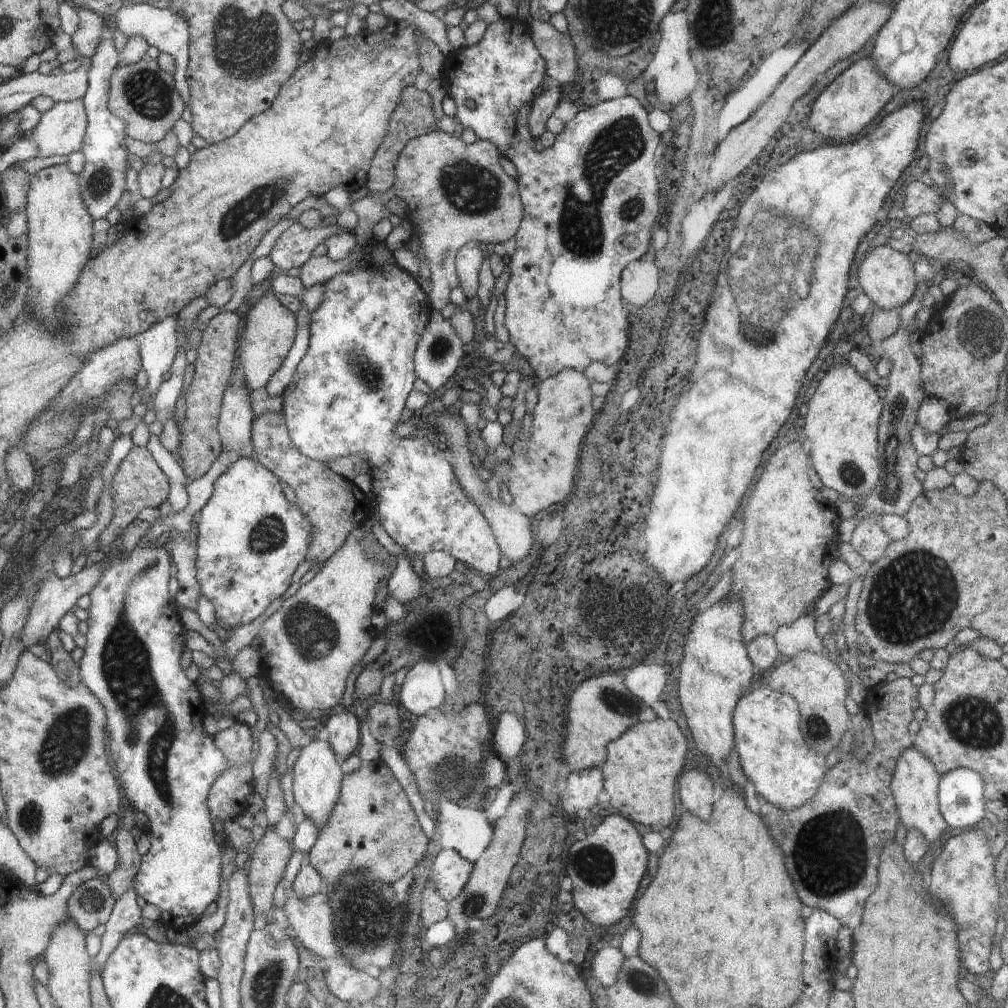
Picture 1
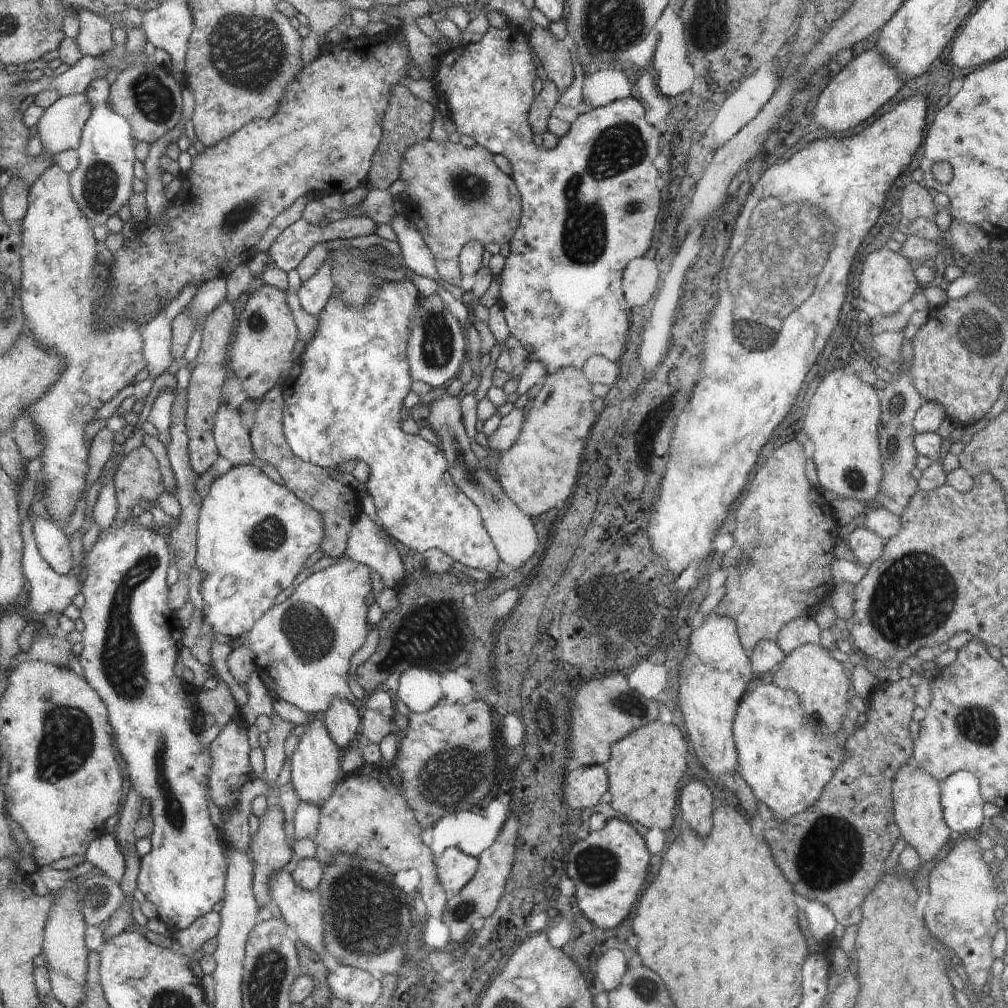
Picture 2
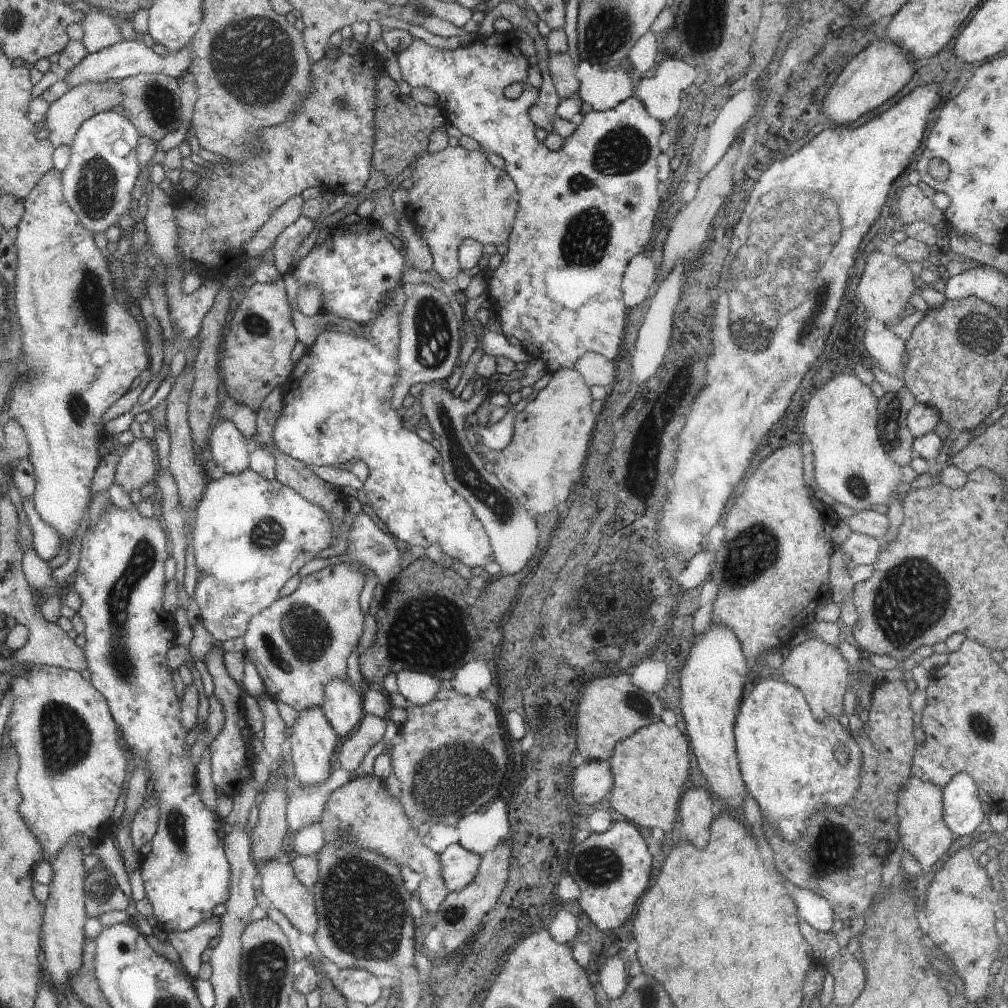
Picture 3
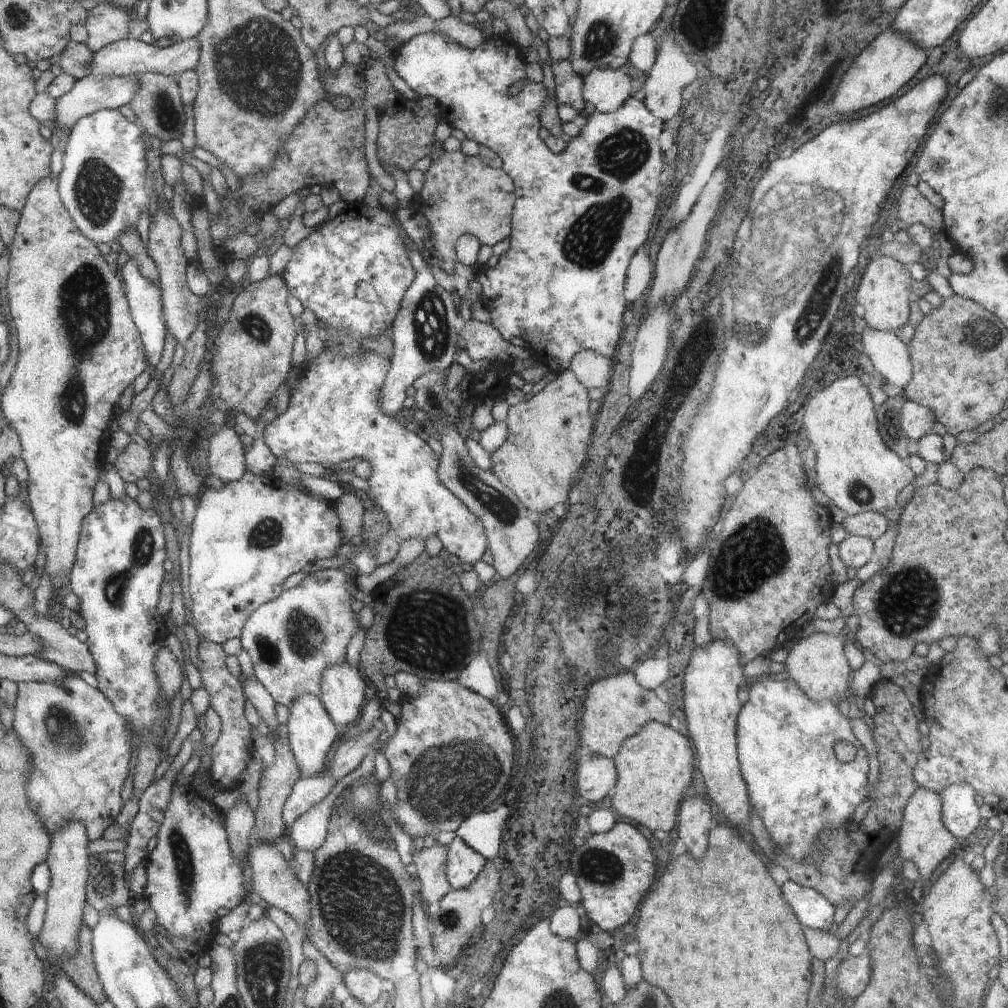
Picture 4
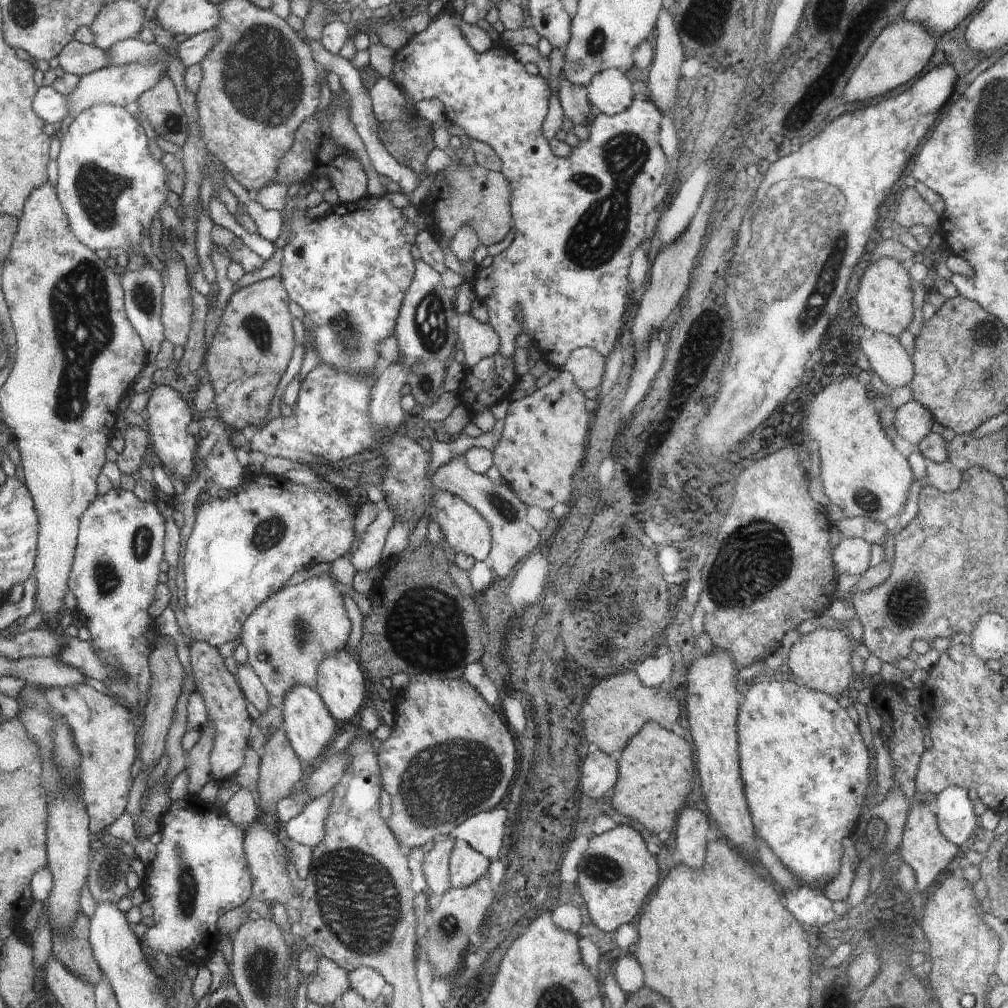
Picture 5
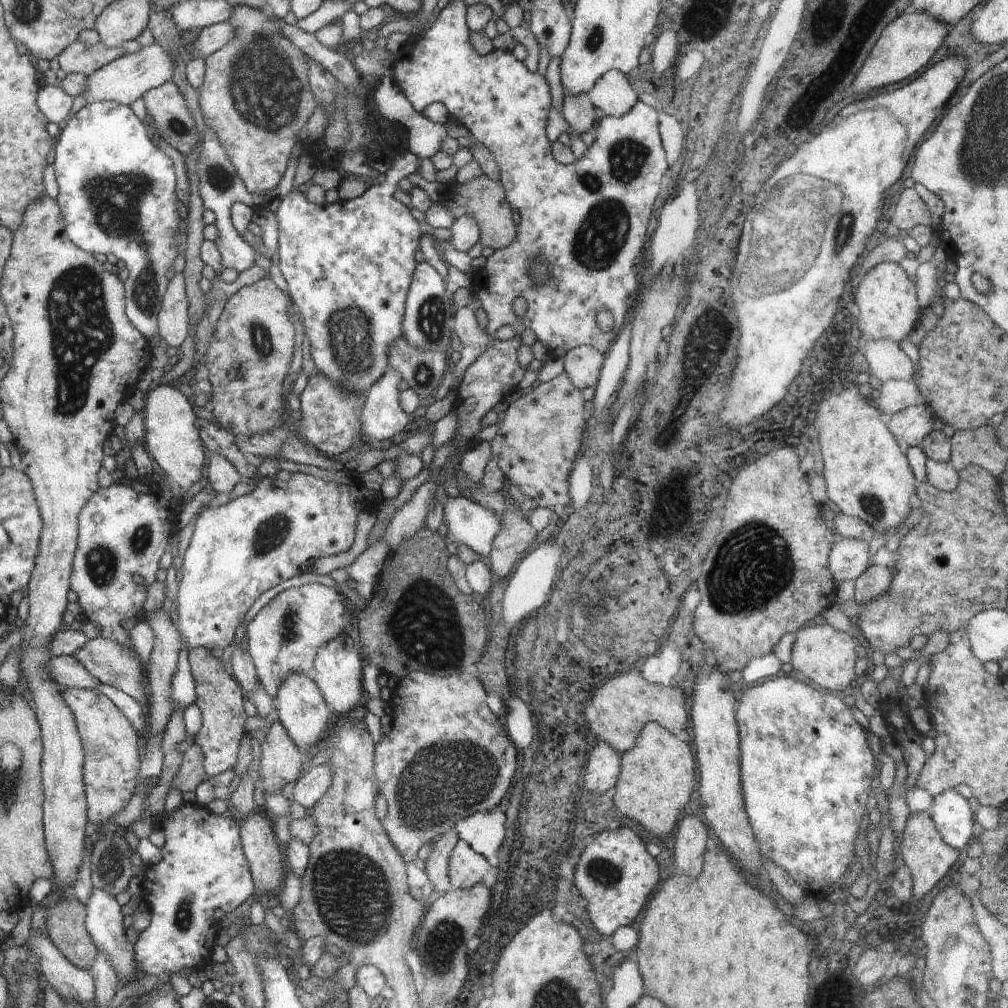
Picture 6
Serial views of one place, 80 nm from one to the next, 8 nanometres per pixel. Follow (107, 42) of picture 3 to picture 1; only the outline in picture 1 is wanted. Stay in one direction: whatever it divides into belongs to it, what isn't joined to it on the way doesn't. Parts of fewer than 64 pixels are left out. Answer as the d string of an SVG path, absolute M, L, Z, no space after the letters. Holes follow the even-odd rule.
M77 7L79 25L70 37L73 47L80 57L91 58L100 44L101 32L104 26L103 17L92 9Z

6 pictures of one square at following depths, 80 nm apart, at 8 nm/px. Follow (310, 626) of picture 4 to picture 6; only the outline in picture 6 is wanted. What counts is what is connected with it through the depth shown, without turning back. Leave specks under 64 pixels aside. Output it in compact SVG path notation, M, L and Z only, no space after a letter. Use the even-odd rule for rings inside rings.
M308 583L291 587L276 595L247 624L248 652L252 657L259 682L277 702L277 690L290 673L310 675L317 650L351 628L351 610L345 607L344 597L332 587Z

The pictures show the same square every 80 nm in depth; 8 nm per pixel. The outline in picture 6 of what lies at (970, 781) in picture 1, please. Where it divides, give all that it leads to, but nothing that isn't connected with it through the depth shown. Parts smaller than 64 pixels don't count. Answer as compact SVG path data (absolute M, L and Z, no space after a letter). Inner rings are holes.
M948 789L933 798L926 813L934 821L938 834L957 851L973 840L974 813L967 799L955 789Z

